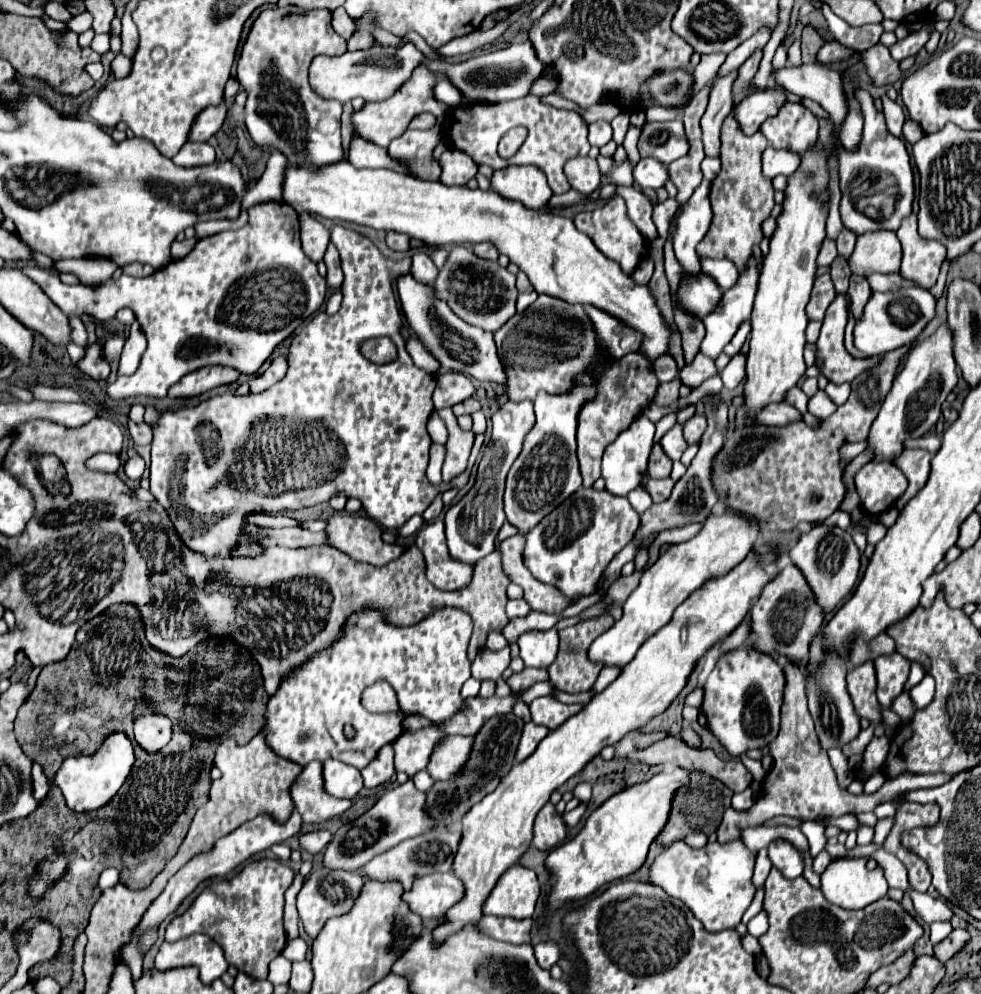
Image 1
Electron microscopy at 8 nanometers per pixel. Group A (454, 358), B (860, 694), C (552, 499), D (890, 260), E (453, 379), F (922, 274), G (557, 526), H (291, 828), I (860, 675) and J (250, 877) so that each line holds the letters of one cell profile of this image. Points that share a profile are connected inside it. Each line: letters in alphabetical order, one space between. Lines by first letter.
A
B I
C
D
E
F
G
H
J

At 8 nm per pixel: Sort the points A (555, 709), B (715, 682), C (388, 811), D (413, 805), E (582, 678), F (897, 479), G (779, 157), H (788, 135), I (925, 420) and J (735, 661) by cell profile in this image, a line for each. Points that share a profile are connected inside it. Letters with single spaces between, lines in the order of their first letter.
A
B J
C D
E
F
G
H
I

